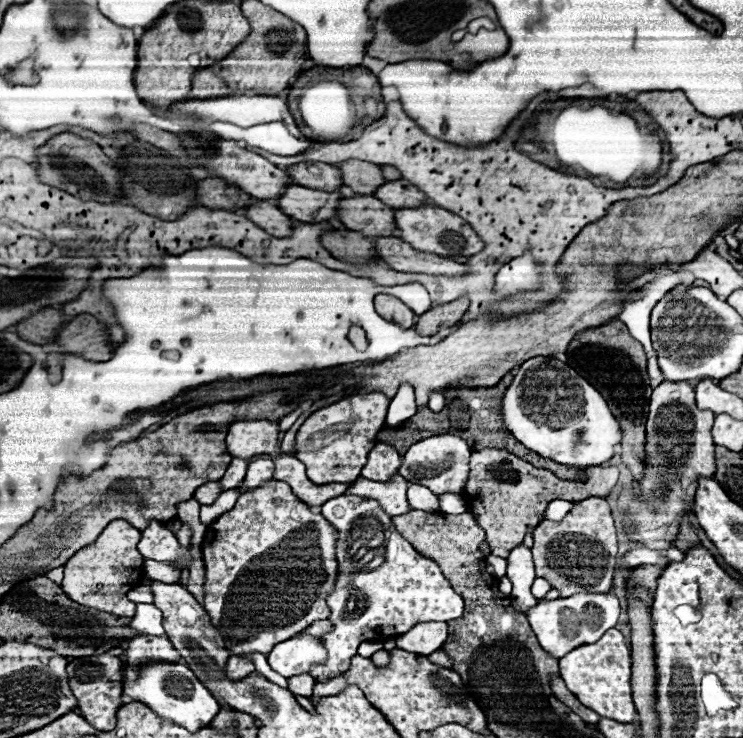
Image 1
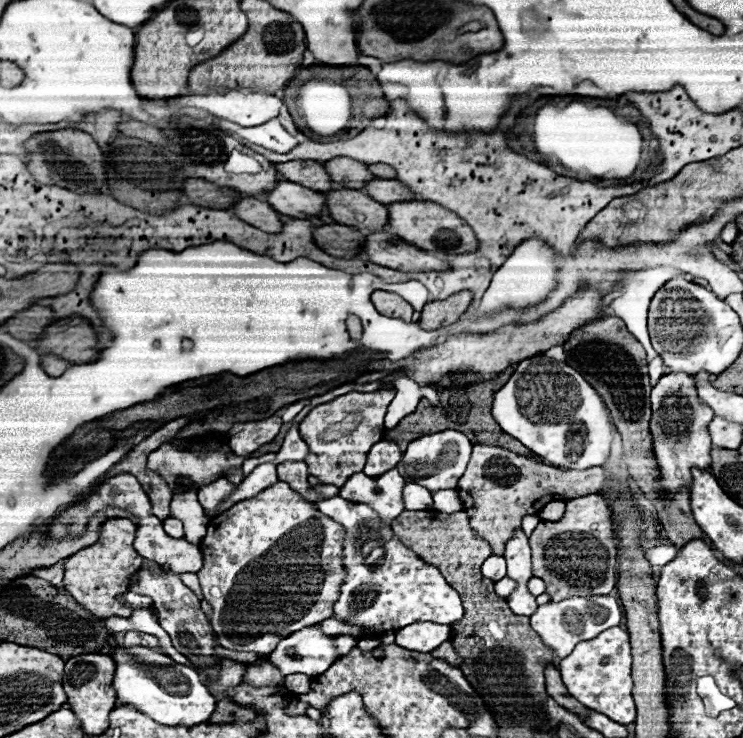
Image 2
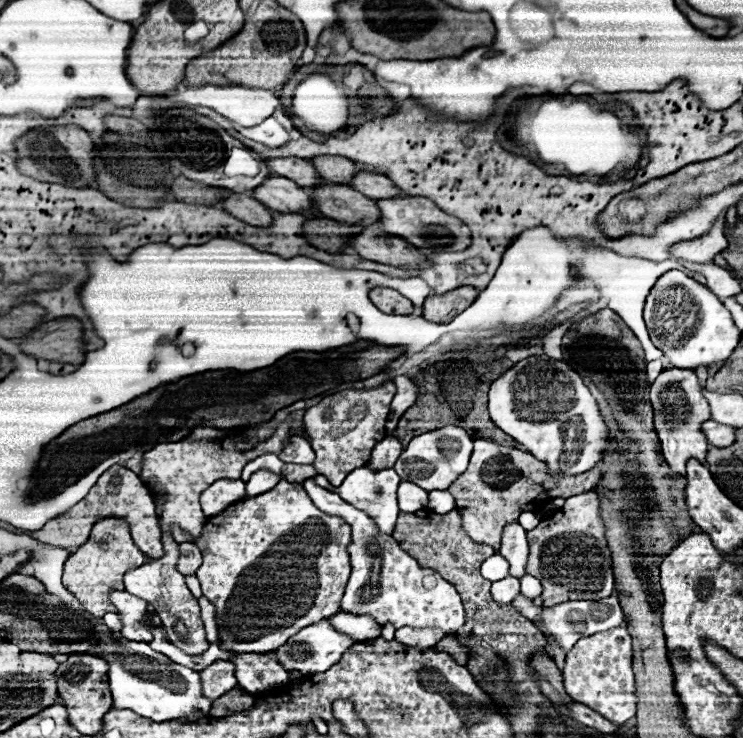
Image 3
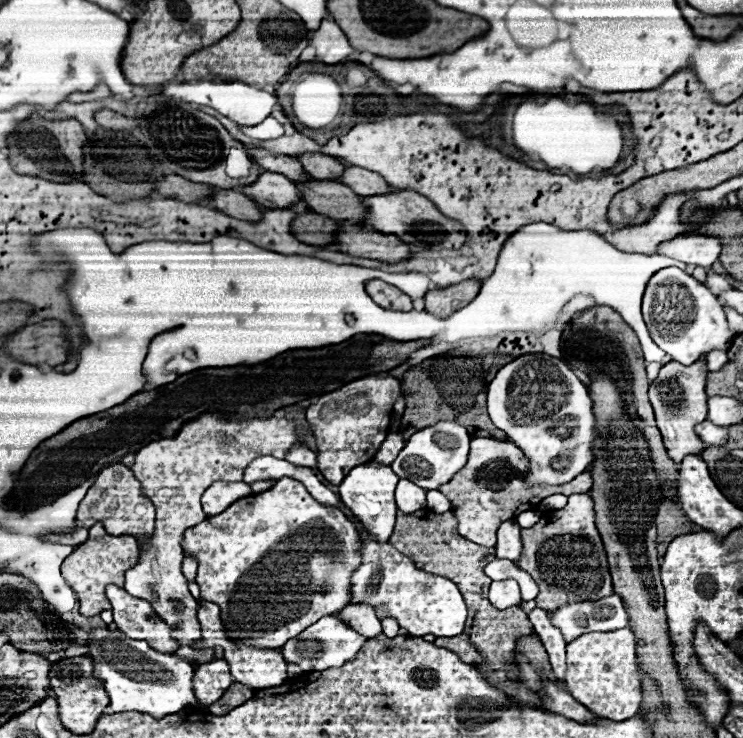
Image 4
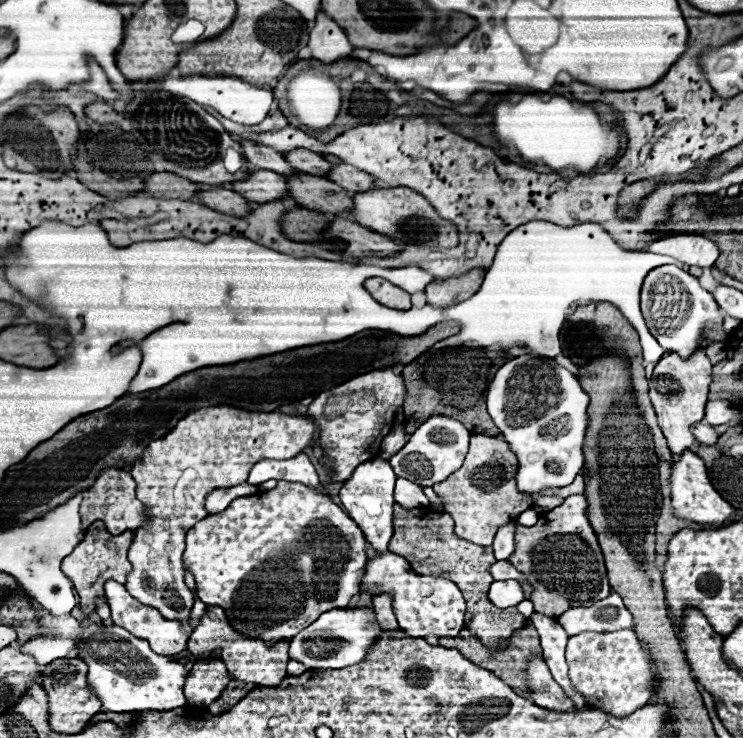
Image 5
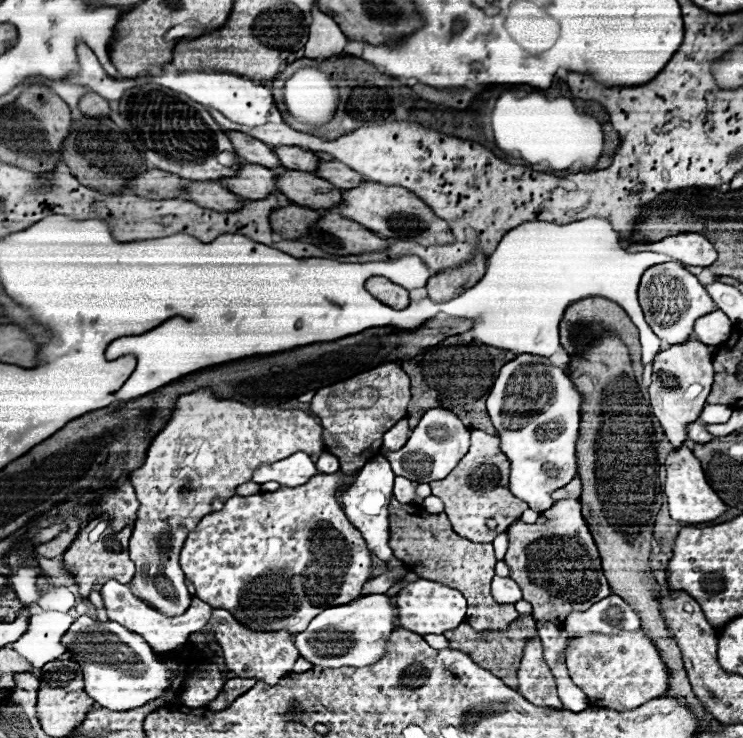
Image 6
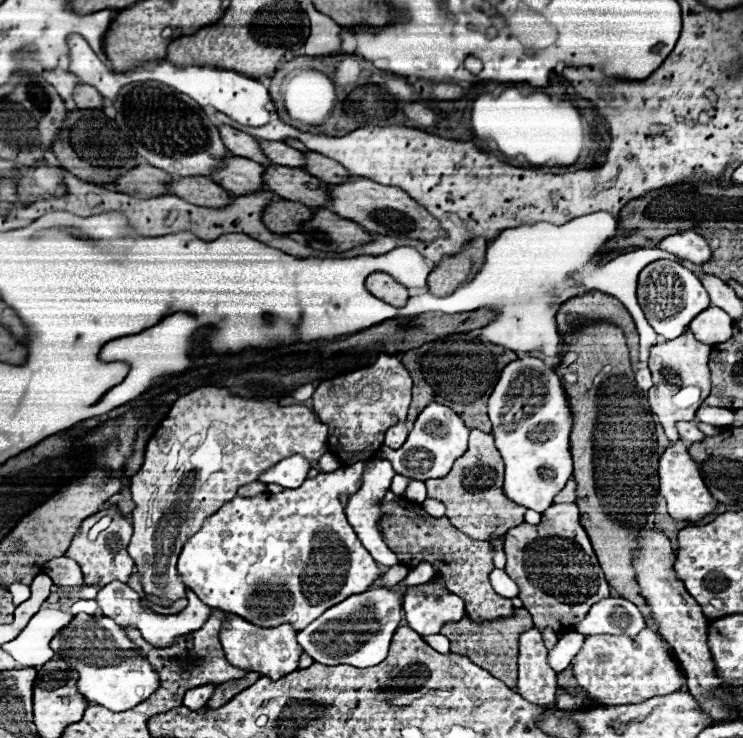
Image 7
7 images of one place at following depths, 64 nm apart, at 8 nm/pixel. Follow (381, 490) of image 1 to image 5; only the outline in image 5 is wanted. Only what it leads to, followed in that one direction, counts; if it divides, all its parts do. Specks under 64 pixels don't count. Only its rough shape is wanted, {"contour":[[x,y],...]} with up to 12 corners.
{"contour":[[378,456],[340,490],[378,554],[392,538],[396,474]]}

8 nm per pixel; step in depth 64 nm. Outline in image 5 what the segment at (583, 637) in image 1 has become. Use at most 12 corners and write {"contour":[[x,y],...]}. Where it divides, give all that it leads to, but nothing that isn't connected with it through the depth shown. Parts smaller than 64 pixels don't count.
{"contour":[[618,594],[590,608],[570,608],[558,624],[580,632],[634,628],[634,618]]}

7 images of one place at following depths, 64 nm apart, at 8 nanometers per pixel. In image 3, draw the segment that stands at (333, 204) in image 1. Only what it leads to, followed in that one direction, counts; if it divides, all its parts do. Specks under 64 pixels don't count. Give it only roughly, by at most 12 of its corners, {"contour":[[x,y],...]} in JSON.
{"contour":[[268,176],[252,190],[266,208],[312,208],[312,192],[284,176]]}

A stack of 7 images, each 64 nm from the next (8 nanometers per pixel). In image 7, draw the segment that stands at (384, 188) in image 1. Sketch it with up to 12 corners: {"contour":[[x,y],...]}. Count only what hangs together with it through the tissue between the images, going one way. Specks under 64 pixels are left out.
{"contour":[[312,150],[304,170],[328,184],[346,182],[350,172]]}

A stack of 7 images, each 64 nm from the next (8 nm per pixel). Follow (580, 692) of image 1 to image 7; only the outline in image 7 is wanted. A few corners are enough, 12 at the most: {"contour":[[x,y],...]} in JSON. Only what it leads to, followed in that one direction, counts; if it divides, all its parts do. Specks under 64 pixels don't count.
{"contour":[[586,636],[572,660],[600,704],[638,704],[686,686],[664,640]]}

